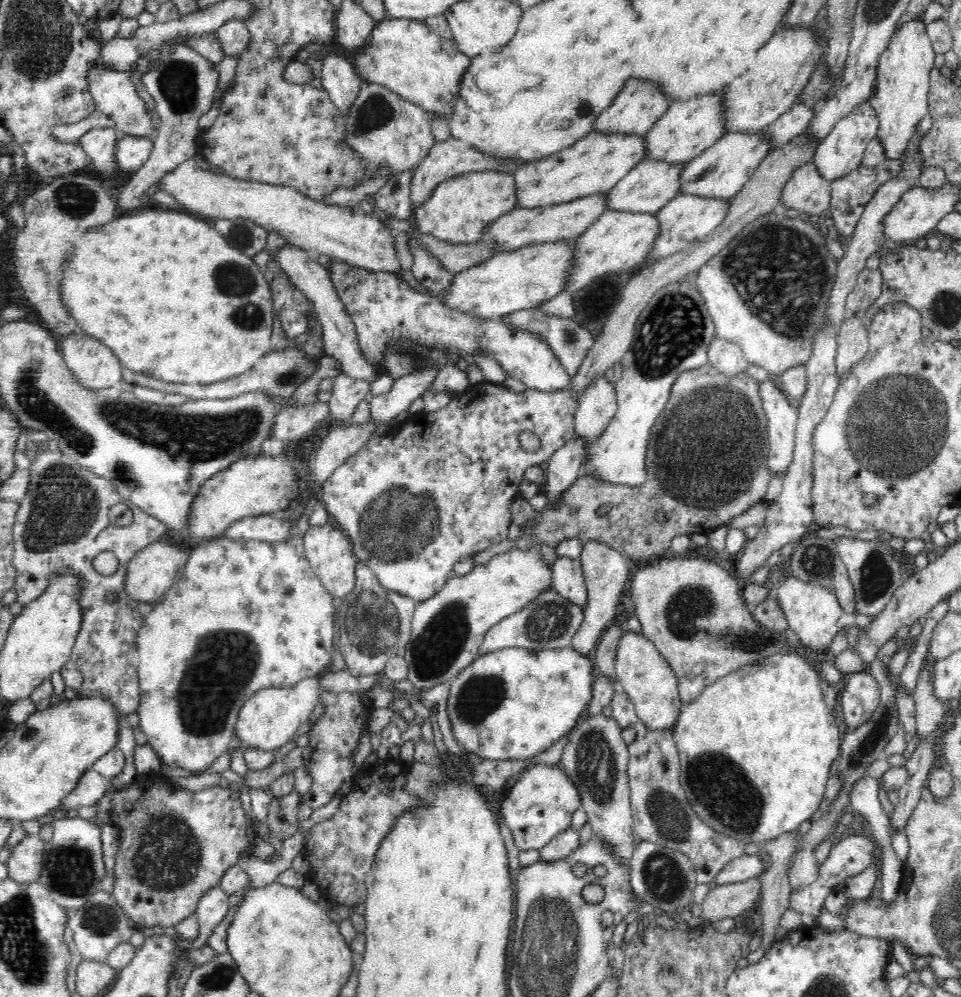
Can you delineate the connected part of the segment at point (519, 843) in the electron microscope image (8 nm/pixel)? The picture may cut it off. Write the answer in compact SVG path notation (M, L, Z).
M532 762L518 773L520 780L502 800L502 818L510 828L514 844L521 850L540 850L554 837L571 826L574 812L581 807L581 798L561 763Z

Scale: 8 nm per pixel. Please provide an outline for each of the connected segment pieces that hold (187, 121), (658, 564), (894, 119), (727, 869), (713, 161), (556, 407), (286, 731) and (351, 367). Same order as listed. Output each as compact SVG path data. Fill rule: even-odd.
M176 43L171 53L162 51L155 55L153 60L151 69L144 73L141 79L144 89L152 95L156 103L155 112L159 116L159 128L152 139L154 147L149 160L131 174L130 180L113 194L118 214L144 206L140 198L146 194L147 189L158 184L163 174L198 154L198 121L202 114L210 110L214 103L214 94L218 90L220 74L216 65L188 45Z
M678 556L676 558L669 557L660 559L659 561L654 560L641 563L638 571L636 574L633 574L631 578L632 582L630 582L630 584L632 588L632 598L634 598L634 611L636 612L635 616L638 617L642 625L641 634L656 646L661 656L665 658L665 661L668 662L668 665L672 668L673 673L677 677L679 697L682 706L692 703L701 694L702 690L716 682L717 679L722 678L722 676L735 673L736 670L742 669L744 664L752 664L752 660L760 660L760 658L770 656L770 654L776 654L780 648L784 648L784 642L782 642L782 638L780 638L780 632L764 628L754 620L752 610L747 607L746 602L743 600L741 584L735 572L733 570L725 570L715 559L711 560L705 557L681 558Z
M921 18L902 23L889 40L886 50L880 55L878 65L878 92L870 98L869 108L878 121L878 138L886 161L899 161L914 136L914 128L929 113L929 76L934 67L936 53L926 33L926 24Z
M744 853L738 858L732 859L718 874L714 880L713 886L724 886L724 884L734 884L758 877L764 870L764 864L767 858L762 853L754 855Z
M732 132L724 134L713 146L704 153L686 162L682 172L682 185L679 195L698 195L708 198L724 198L732 200L736 194L749 182L764 158L770 154L770 139L766 139L765 132Z
M482 382L470 386L462 392L460 398L452 400L446 408L438 409L430 414L426 411L420 411L405 421L392 425L383 435L376 433L370 437L356 454L349 456L346 462L341 463L325 479L319 491L322 496L320 502L323 503L330 514L331 521L352 541L353 550L358 560L368 566L370 570L373 570L377 580L380 581L381 588L394 590L400 593L400 598L411 598L416 603L428 601L428 598L435 597L435 593L442 588L446 580L453 576L452 570L456 562L462 558L476 555L477 552L482 552L482 550L486 550L486 548L490 548L508 538L508 527L512 522L510 507L518 496L518 486L524 480L524 470L530 468L530 466L546 462L556 450L574 438L573 418L574 412L578 409L578 404L576 395L572 393L572 385L568 385L558 392L537 392L536 389L526 389L519 393L492 382ZM522 432L533 432L538 436L540 446L536 451L527 452L520 447L518 436Z
M304 678L293 687L269 688L257 690L244 701L233 727L234 735L240 739L242 750L258 748L273 753L292 740L296 730L310 721L312 712L316 710L320 697L318 678Z
M288 243L281 250L276 250L274 254L276 262L280 263L283 273L295 284L302 296L306 296L312 302L312 308L316 313L316 319L321 323L323 336L323 352L333 356L341 365L342 372L354 380L365 380L374 382L381 376L377 370L373 370L372 365L360 356L360 345L358 345L358 335L354 330L354 321L348 311L342 305L340 297L336 294L336 289L329 280L329 270L316 262L315 257L309 251L304 251L291 243Z

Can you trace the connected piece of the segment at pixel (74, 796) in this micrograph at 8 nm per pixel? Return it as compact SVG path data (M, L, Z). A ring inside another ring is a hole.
M90 768L81 774L77 779L76 786L69 791L68 796L61 800L61 804L64 804L68 809L94 806L101 798L104 798L108 786L110 786L110 779Z

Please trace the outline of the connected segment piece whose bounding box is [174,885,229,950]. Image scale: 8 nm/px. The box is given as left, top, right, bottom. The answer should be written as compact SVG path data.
M218 885L214 889L208 889L200 897L194 914L198 917L199 935L193 940L182 940L174 938L174 943L184 950L204 947L207 944L207 938L228 912L228 894Z

